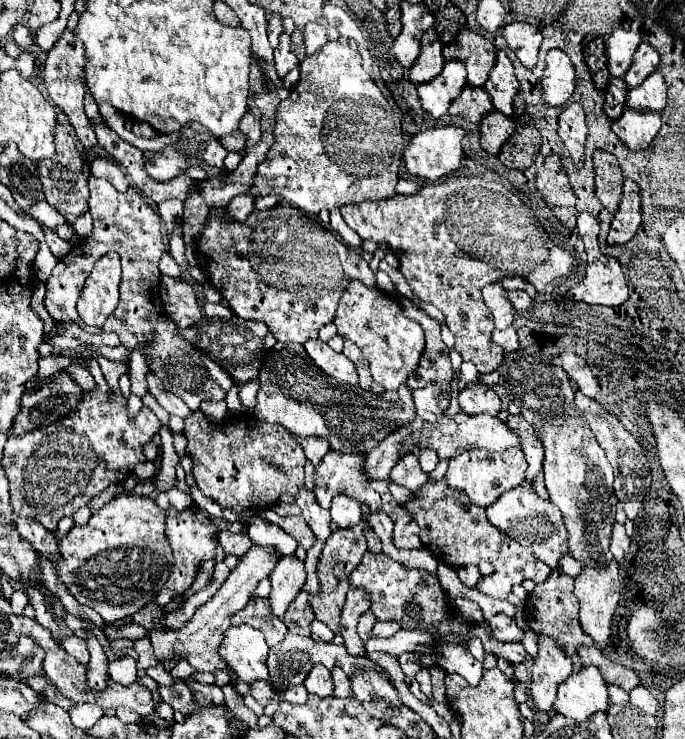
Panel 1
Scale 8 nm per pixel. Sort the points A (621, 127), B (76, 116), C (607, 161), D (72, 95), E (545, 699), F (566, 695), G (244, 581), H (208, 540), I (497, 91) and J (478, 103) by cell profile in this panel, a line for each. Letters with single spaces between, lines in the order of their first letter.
A
B D
C
E
F
G
H
I
J

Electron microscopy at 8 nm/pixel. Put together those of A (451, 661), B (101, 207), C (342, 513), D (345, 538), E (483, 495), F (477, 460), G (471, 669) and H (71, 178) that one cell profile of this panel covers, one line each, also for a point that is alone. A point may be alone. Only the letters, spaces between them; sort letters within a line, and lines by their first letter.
A G
B
C
D
E F
H

